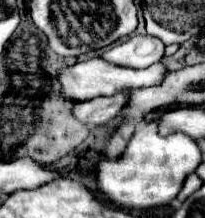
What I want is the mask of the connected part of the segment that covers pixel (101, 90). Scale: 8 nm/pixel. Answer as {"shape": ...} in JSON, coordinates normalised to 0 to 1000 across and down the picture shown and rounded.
{"shape":[[[439,266],[410,284],[371,284],[361,303],[302,312],[293,339],[273,349],[273,367],[293,376],[293,404],[332,459],[410,468],[410,459],[449,459],[468,440],[546,440],[546,431],[595,422],[595,413],[771,385],[790,367],[800,330],[810,330],[810,312],[790,294],[741,294],[702,321],[644,321],[644,312],[585,312],[556,294],[527,294],[498,266]]]}

